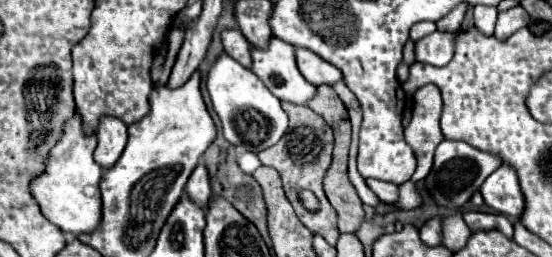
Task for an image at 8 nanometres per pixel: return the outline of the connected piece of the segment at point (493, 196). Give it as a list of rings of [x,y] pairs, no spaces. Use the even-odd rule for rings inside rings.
[[[502,165],[500,169],[496,169],[482,185],[478,193],[472,195],[472,203],[474,205],[490,205],[494,211],[502,213],[502,215],[512,215],[522,217],[522,209],[524,209],[524,197],[518,185],[518,175],[516,169],[512,165]]]

